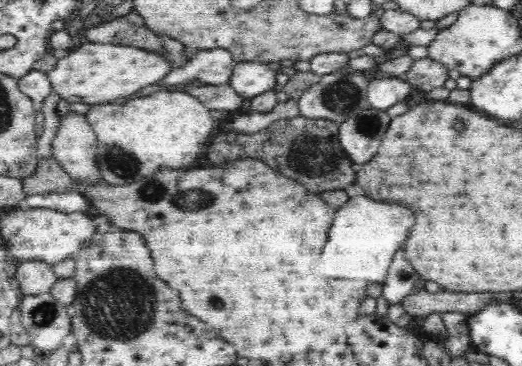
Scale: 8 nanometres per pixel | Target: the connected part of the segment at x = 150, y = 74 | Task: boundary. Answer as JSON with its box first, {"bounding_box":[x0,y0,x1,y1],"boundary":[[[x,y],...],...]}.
{"bounding_box":[48,41,173,105],"boundary":[[[89,41],[61,58],[48,78],[51,78],[52,92],[70,104],[97,105],[122,101],[141,88],[163,80],[173,66],[163,55],[141,48]]]}

